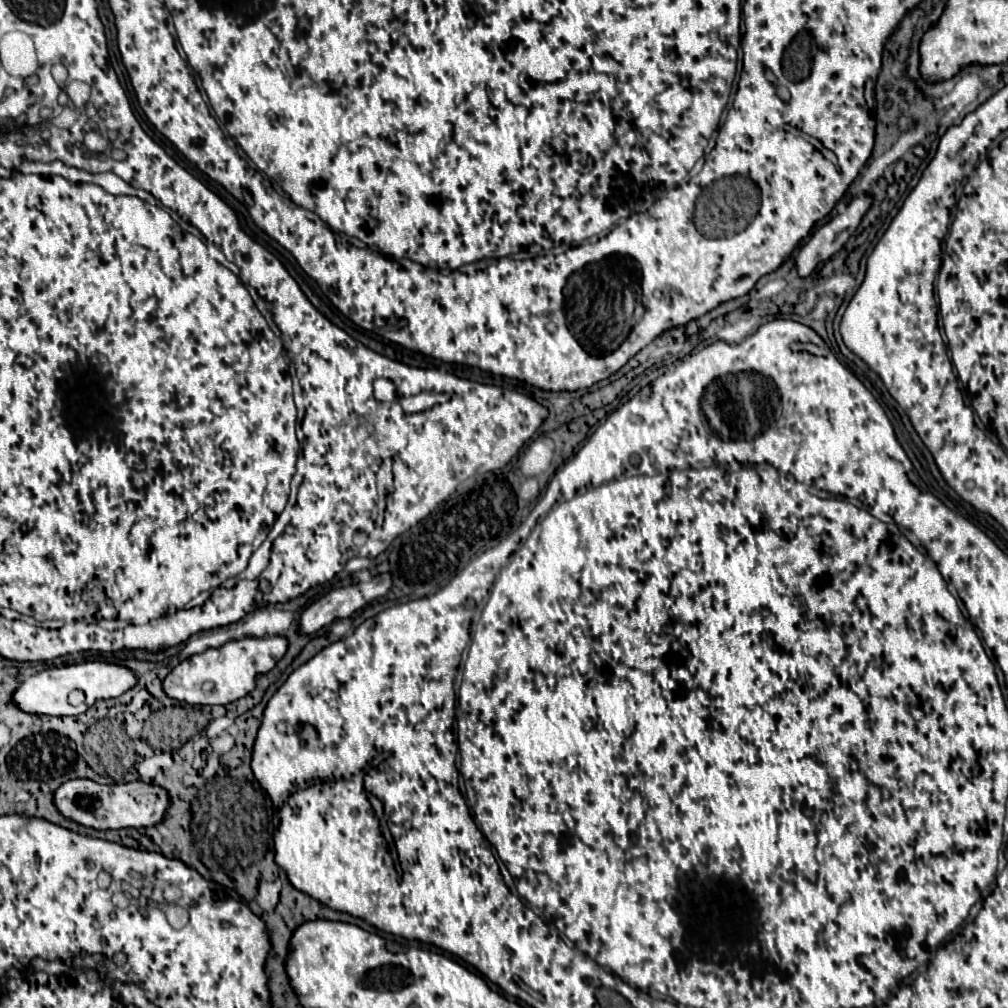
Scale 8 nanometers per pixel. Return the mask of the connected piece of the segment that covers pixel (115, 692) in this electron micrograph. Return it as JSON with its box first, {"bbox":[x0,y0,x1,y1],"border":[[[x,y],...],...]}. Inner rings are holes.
{"bbox":[12,662,136,716],"border":[[[84,662],[64,668],[48,668],[34,676],[28,676],[14,692],[12,702],[26,714],[46,714],[46,716],[76,716],[86,712],[100,698],[116,698],[130,690],[136,684],[136,674],[124,666],[106,664],[106,662]],[[74,692],[82,692],[82,698],[76,698]]]}

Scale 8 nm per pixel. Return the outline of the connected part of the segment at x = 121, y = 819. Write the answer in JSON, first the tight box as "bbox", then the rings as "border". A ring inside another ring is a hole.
{"bbox":[54,778,168,830],"border":[[[78,778],[78,780],[68,780],[58,790],[54,790],[54,806],[68,820],[74,820],[82,826],[96,828],[96,830],[146,828],[158,824],[164,818],[168,806],[168,794],[166,790],[146,782],[104,786],[86,778]]]}

